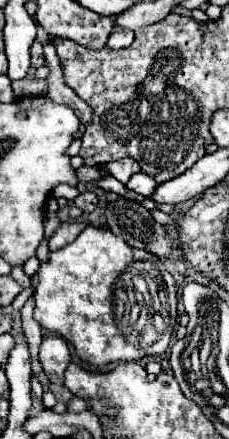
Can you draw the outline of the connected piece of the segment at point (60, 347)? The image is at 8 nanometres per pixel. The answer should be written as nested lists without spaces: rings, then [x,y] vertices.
[[[46,334],[42,338],[38,358],[40,358],[42,370],[48,376],[48,380],[54,384],[62,384],[64,370],[70,364],[70,350],[64,338],[56,334]]]

